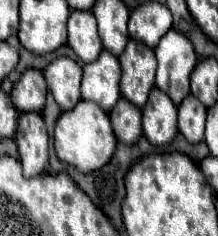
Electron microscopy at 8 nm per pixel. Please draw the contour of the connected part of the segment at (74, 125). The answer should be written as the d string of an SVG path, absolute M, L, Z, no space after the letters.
M78 102L74 110L64 112L60 116L60 120L56 122L56 132L54 132L54 148L56 148L56 156L74 166L78 172L82 174L90 174L94 170L100 170L102 166L106 166L116 150L116 136L114 130L108 122L108 114L96 106L96 102Z

